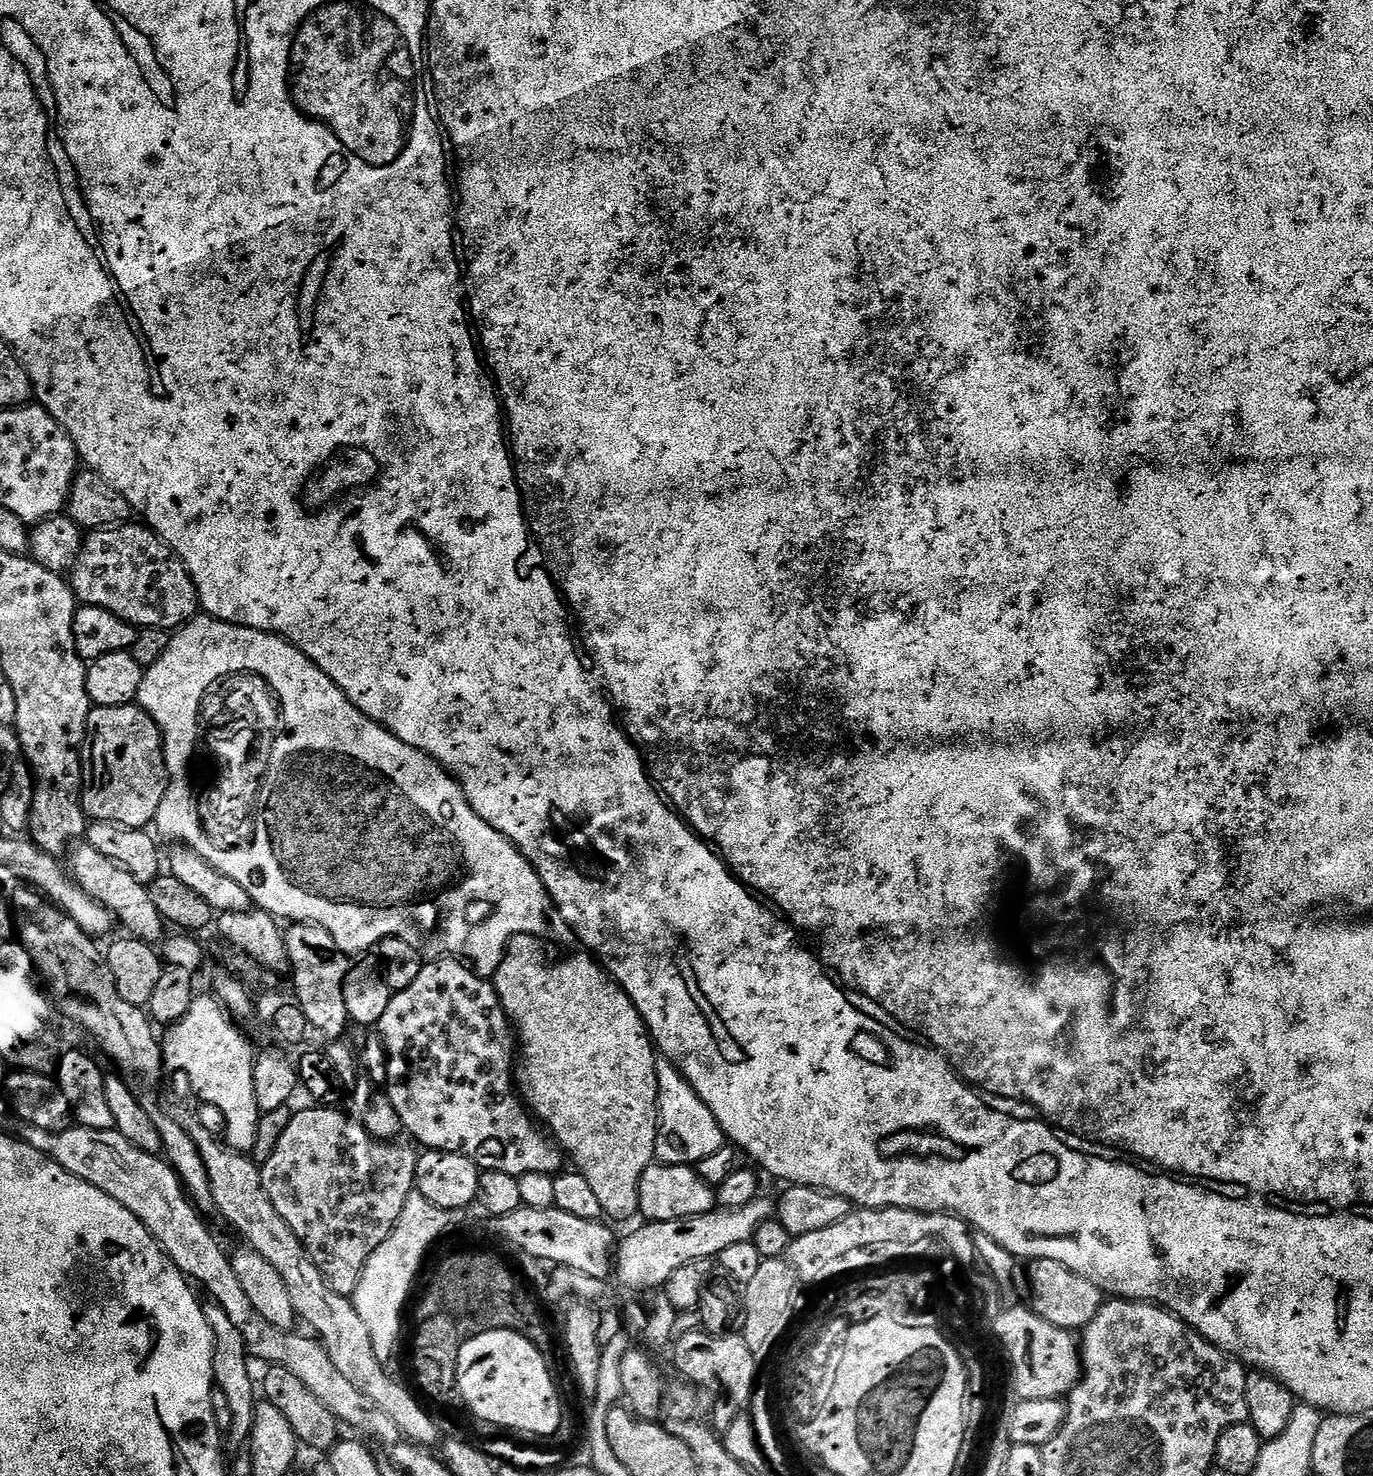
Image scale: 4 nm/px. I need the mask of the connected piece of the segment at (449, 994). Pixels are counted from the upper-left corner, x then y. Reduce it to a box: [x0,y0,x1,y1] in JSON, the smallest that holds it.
[378,958,562,1178]

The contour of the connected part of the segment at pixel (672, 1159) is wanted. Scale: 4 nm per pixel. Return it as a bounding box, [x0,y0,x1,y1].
[656,1062,725,1166]

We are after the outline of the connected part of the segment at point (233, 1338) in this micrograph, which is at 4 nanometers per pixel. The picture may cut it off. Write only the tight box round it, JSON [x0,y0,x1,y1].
[203,1302,258,1444]

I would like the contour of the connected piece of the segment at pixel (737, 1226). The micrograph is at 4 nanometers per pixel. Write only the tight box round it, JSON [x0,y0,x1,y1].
[614,1198,773,1293]

